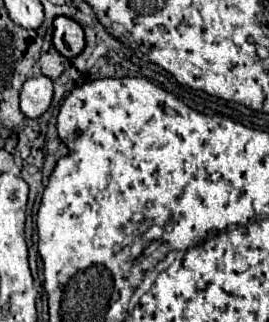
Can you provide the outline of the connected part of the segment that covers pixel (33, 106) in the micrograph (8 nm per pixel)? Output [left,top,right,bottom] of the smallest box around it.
[21,75,53,119]

